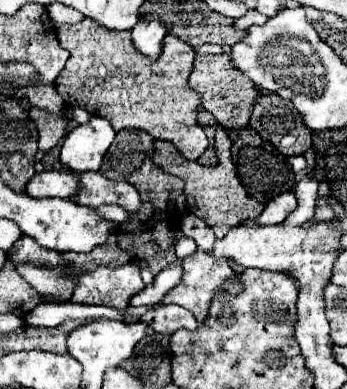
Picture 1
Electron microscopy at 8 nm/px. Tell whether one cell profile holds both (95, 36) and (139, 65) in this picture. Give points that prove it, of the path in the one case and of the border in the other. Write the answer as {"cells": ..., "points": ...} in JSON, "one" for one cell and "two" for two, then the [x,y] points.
{"cells":"one","points":[[117,50]]}

